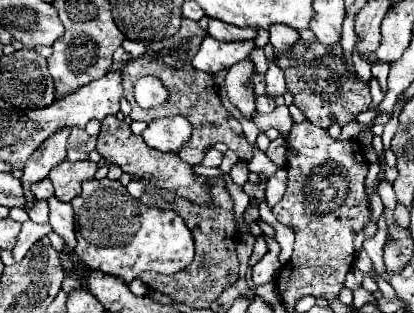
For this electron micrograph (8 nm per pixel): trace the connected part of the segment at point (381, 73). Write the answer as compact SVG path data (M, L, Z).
M376 62L376 64L371 64L372 76L378 79L383 95L387 92L387 78L390 70L390 64L382 62Z

